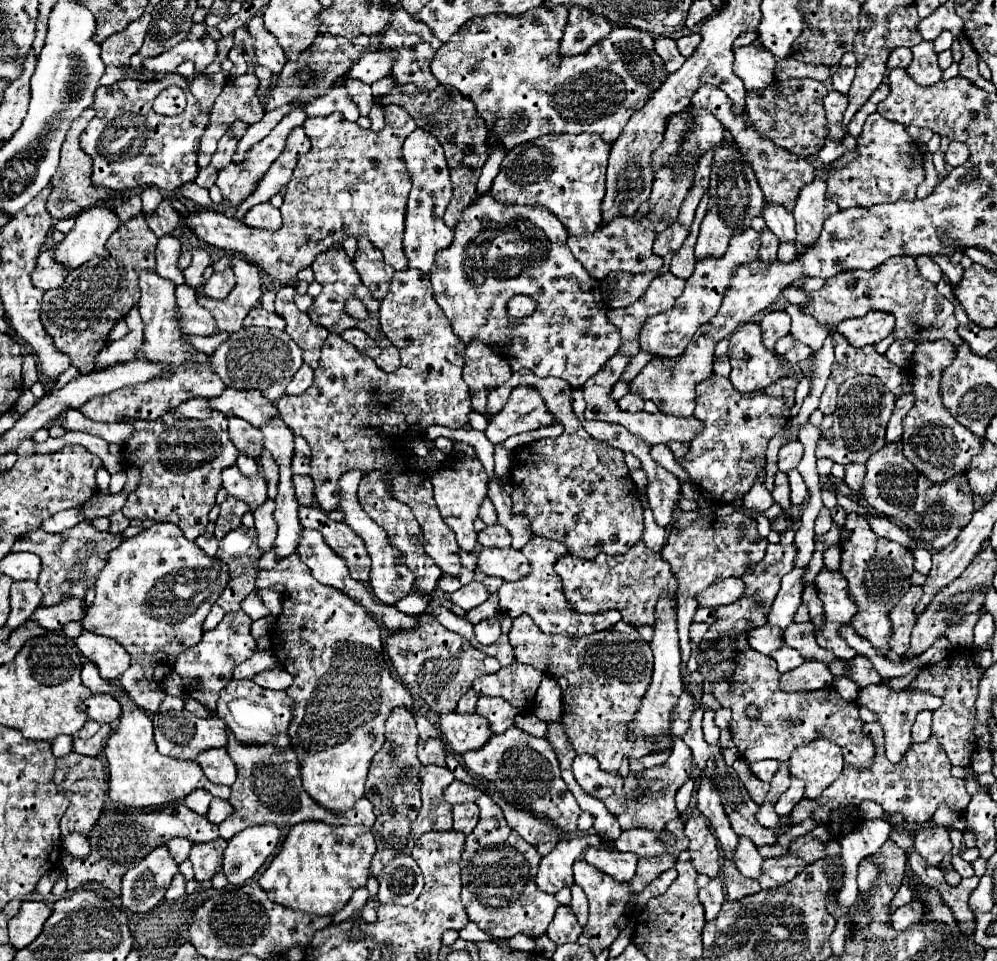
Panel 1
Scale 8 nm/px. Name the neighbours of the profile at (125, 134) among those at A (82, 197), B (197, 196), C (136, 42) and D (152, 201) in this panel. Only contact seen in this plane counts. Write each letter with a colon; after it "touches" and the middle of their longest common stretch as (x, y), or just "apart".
A: touches (91, 157)
B: touches (184, 184)
C: touches (115, 82)
D: touches (153, 185)

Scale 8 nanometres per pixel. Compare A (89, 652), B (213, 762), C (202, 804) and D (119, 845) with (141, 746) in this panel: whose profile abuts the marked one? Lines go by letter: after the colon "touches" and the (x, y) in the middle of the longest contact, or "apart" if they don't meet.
A: touches (99, 671)
B: touches (207, 777)
C: touches (197, 789)
D: touches (126, 806)

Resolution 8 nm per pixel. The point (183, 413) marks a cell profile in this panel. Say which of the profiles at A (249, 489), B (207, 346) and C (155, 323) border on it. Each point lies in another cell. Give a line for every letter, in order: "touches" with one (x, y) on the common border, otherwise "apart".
A: touches (221, 473)
B: apart
C: touches (170, 410)

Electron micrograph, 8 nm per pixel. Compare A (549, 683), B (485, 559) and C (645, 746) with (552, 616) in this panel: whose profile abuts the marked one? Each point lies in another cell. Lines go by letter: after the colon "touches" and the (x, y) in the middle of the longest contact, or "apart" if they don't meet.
A: apart
B: touches (528, 572)
C: touches (563, 634)

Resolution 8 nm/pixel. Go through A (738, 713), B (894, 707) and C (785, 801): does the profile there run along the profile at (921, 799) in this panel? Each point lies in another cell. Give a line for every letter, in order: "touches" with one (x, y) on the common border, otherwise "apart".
A: touches (873, 755)
B: touches (885, 746)
C: touches (795, 805)

